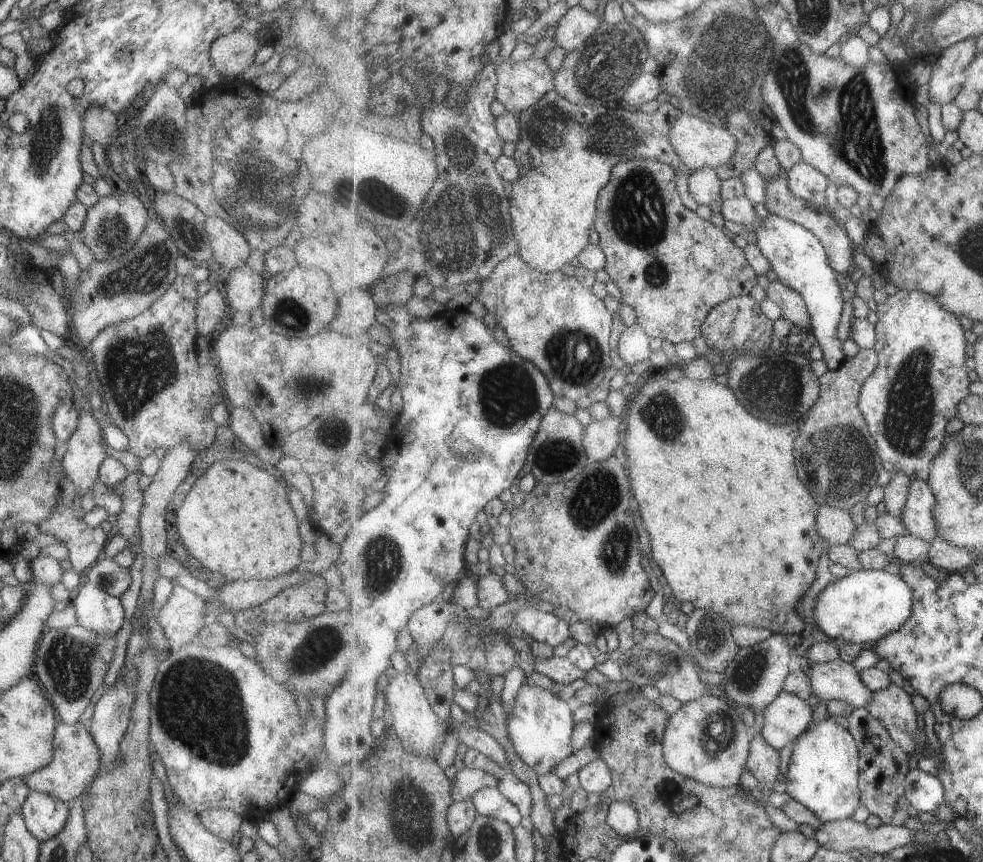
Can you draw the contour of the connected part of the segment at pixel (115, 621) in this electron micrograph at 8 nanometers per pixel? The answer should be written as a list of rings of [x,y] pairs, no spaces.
[[[90,581],[84,582],[71,596],[78,625],[96,634],[116,634],[124,622],[124,608],[119,597],[105,593]]]

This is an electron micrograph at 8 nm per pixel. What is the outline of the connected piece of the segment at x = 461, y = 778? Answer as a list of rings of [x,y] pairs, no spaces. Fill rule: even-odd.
[[[466,766],[453,782],[456,801],[474,797],[477,792],[488,787],[498,787],[501,782],[499,774],[493,774],[484,769],[471,769]]]

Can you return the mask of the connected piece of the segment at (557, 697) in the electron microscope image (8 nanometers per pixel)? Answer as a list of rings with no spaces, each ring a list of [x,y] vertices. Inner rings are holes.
[[[527,683],[519,690],[515,700],[515,709],[510,712],[510,717],[507,718],[507,732],[515,745],[517,754],[535,770],[538,776],[550,774],[558,764],[562,764],[566,758],[574,754],[573,736],[577,729],[574,713],[572,706],[566,700],[562,700],[562,694],[558,691],[545,690]]]

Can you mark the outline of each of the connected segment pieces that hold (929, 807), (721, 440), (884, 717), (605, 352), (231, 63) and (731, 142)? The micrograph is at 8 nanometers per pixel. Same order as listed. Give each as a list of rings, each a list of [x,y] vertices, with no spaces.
[[[914,769],[907,778],[908,800],[918,812],[940,810],[946,804],[946,787],[934,773]]]
[[[687,375],[680,377],[678,380],[670,380],[666,376],[655,376],[649,377],[647,381],[646,388],[634,396],[634,400],[628,409],[629,416],[626,418],[626,423],[628,429],[624,438],[624,446],[626,448],[627,462],[629,467],[632,466],[632,476],[634,476],[634,486],[636,486],[636,492],[638,492],[638,498],[640,498],[640,504],[642,504],[642,514],[644,514],[644,524],[652,536],[652,542],[654,542],[654,558],[656,558],[657,564],[661,567],[665,578],[669,584],[672,584],[674,592],[676,592],[676,599],[680,603],[693,602],[698,609],[706,608],[706,610],[714,610],[722,616],[726,616],[733,626],[756,626],[756,628],[768,628],[772,633],[776,634],[793,634],[796,631],[801,630],[801,626],[804,623],[802,619],[802,613],[800,612],[800,606],[804,601],[804,598],[812,591],[813,586],[820,579],[818,575],[818,566],[820,566],[820,556],[824,552],[826,545],[826,539],[820,534],[818,526],[818,514],[820,513],[821,506],[818,504],[818,499],[814,498],[814,494],[810,492],[810,488],[804,484],[804,480],[800,478],[800,470],[798,470],[798,458],[796,458],[796,438],[802,434],[801,427],[799,423],[794,423],[794,426],[772,426],[768,422],[762,422],[758,420],[756,416],[752,416],[742,404],[740,400],[736,398],[734,390],[730,386],[725,386],[715,381],[715,377],[710,378],[710,380],[694,380]]]
[[[892,682],[888,688],[874,692],[868,710],[888,726],[892,738],[910,756],[917,754],[919,760],[930,758],[934,746],[926,730],[918,724],[918,708],[908,690]]]
[[[512,255],[494,270],[488,280],[482,282],[478,298],[506,330],[510,345],[516,352],[535,362],[549,376],[557,398],[570,398],[578,402],[582,398],[588,398],[598,386],[602,386],[608,370],[614,366],[610,344],[614,332],[614,314],[610,312],[604,299],[594,294],[592,287],[582,284],[577,274],[566,276],[561,271],[550,274],[540,272],[530,266],[522,255]]]
[[[238,29],[214,40],[210,49],[211,61],[221,75],[233,76],[237,81],[242,72],[254,63],[258,48],[260,42],[256,36]]]
[[[690,112],[681,114],[670,136],[673,138],[674,146],[678,154],[681,154],[685,166],[689,167],[692,172],[708,167],[718,168],[718,166],[726,164],[734,156],[734,152],[738,148],[738,138],[732,132],[725,127],[690,114]]]

